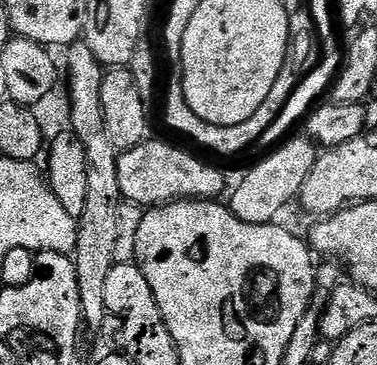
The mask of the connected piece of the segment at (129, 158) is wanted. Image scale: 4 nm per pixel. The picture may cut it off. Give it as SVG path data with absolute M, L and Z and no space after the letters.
M145 139L131 150L122 151L116 162L122 199L149 208L176 200L211 200L223 188L223 176L213 166L167 142Z

